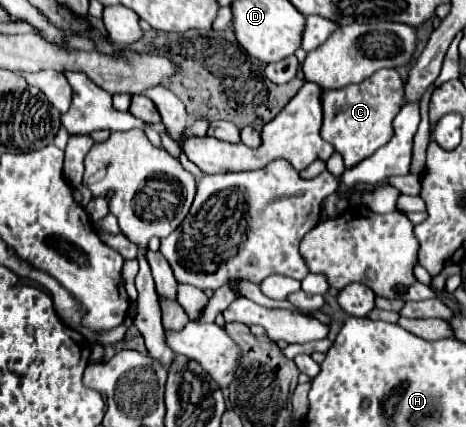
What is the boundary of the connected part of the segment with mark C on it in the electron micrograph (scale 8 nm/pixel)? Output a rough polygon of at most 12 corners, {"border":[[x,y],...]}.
{"border":[[403,81],[323,91],[321,135],[347,169],[393,135]]}

